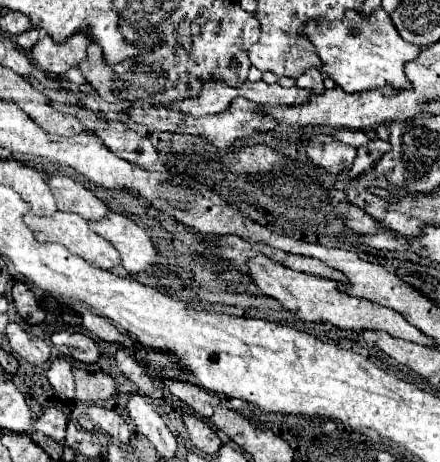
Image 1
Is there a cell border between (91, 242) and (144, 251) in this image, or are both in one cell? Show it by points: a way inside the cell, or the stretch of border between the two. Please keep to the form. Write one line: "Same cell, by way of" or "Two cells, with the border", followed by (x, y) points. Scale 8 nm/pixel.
Two cells, with the border (88, 222), (89, 227), (97, 235), (101, 235), (103, 239), (106, 239), (118, 251), (118, 256), (120, 256), (125, 273)

